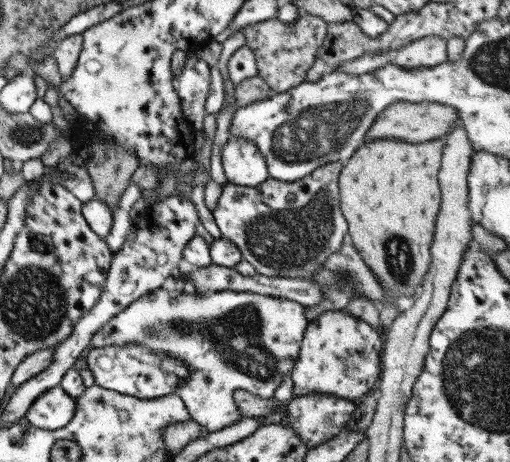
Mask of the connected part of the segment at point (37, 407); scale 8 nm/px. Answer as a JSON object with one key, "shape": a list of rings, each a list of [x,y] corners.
{"shape":[[[59,385],[52,386],[32,401],[22,419],[32,427],[52,431],[70,421],[74,415],[75,405],[75,399]]]}

